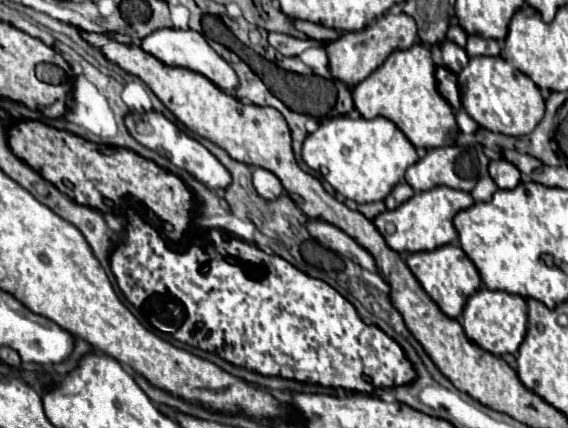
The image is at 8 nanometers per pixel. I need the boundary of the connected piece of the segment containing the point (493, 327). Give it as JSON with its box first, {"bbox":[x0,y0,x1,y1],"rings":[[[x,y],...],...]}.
{"bbox":[461,289,527,355],"rings":[[[479,289],[473,293],[463,309],[461,315],[461,325],[465,329],[465,335],[477,343],[481,349],[493,353],[493,355],[505,355],[505,353],[517,353],[525,329],[527,329],[527,309],[525,309],[525,299],[519,295],[503,293],[503,291],[489,291],[489,289]]]}

